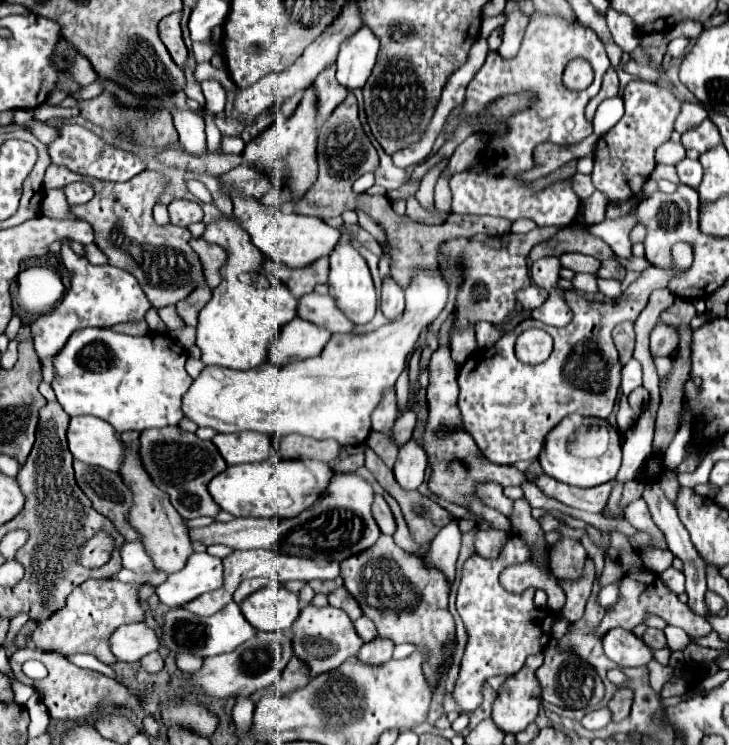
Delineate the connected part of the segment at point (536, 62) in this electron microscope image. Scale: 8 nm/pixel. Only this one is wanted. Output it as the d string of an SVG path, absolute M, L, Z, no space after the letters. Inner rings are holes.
M534 12L530 16L530 24L524 34L520 52L510 60L504 60L498 54L490 54L468 84L464 114L460 114L456 120L450 120L446 126L446 140L448 140L458 124L466 120L470 122L470 116L482 112L486 104L494 102L502 94L532 92L538 96L534 108L522 110L520 114L512 116L508 122L496 124L496 132L488 142L484 158L486 172L482 174L464 172L452 178L452 212L478 214L478 216L490 214L490 216L508 218L510 222L518 218L528 218L534 220L538 226L568 226L576 218L580 208L580 198L576 198L568 182L558 182L546 190L532 192L530 188L524 188L524 184L516 182L514 174L534 168L534 148L538 144L552 142L558 146L572 146L592 134L592 122L586 120L584 108L590 102L590 98L598 94L604 70L608 70L608 66L610 60L606 56L604 44L590 28L582 26L580 22L570 24L560 16L544 16L540 12ZM574 58L588 60L594 70L594 82L588 86L588 90L576 92L568 90L562 84L564 68Z

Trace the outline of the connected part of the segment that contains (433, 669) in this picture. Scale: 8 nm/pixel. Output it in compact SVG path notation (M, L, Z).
M380 534L374 546L346 558L342 564L344 586L358 600L362 612L376 624L378 636L392 638L392 642L412 642L428 656L424 674L430 686L438 680L438 666L442 662L442 644L456 636L452 614L448 612L448 584L442 572L424 566L424 562L400 550L392 536Z

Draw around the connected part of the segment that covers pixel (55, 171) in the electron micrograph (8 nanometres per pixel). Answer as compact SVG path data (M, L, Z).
M50 164L48 170L46 170L46 176L44 176L44 188L46 188L46 184L70 184L70 182L76 182L76 180L82 180L82 176L72 174L72 170L68 170L64 166Z

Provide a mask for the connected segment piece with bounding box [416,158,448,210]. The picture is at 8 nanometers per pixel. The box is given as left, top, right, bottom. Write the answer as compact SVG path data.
M448 158L440 160L434 168L430 168L428 174L424 174L422 184L420 184L420 190L416 192L416 198L420 200L420 204L422 204L424 208L428 208L428 210L434 206L434 184L436 184L440 172L444 170L444 166L448 166Z

